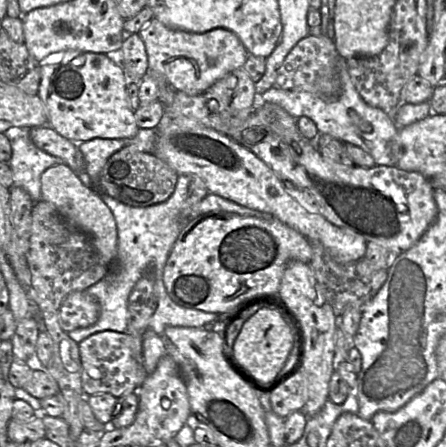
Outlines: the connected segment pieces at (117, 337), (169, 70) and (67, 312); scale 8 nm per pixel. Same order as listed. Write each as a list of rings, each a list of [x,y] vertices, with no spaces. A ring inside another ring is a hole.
[[[106,330],[82,340],[79,343],[79,351],[82,388],[85,393],[110,393],[118,399],[125,394],[137,392],[137,369],[142,356],[142,338]]]
[[[153,18],[138,34],[144,41],[149,62],[148,73],[139,82],[139,99],[142,104],[158,100],[158,87],[151,72],[164,75],[177,91],[198,95],[229,73],[243,68],[249,56],[239,37],[226,28],[194,33],[168,28]]]
[[[86,290],[69,293],[63,300],[59,323],[67,333],[93,325],[99,319],[101,306],[97,298]]]

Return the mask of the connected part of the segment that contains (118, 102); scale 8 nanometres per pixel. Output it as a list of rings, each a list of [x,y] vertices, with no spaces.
[[[67,50],[59,52],[59,54],[51,54],[41,62],[41,83],[38,95],[46,107],[48,125],[63,137],[74,143],[82,143],[94,138],[131,139],[137,135],[139,126],[127,94],[129,79],[122,65],[116,59],[116,53]]]

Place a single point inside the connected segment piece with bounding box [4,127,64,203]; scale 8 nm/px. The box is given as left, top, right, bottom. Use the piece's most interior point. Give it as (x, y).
(28, 162)

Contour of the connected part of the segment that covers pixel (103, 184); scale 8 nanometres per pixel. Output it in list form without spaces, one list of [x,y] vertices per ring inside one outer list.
[[[127,145],[108,159],[98,179],[98,185],[92,184],[91,187],[99,194],[107,194],[124,204],[135,207],[147,207],[166,201],[175,190],[178,177],[179,174],[153,152],[143,152]]]

